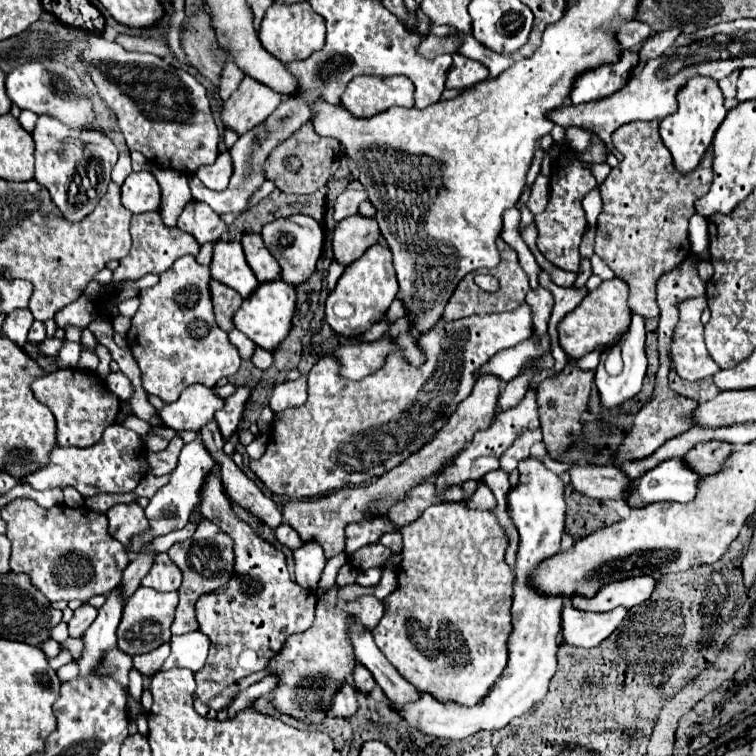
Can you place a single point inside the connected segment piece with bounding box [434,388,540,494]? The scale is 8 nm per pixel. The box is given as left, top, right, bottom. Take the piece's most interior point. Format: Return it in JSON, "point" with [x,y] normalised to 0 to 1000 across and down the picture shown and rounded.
{"point":[638,602]}

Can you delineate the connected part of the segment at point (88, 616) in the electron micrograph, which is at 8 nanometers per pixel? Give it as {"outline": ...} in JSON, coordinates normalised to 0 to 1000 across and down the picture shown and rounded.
{"outline":[[[108,799],[103,807],[98,807],[98,817],[90,825],[93,841],[106,844],[111,839],[111,833],[124,823],[127,815],[130,815],[130,807],[124,802],[119,802],[119,799]]]}

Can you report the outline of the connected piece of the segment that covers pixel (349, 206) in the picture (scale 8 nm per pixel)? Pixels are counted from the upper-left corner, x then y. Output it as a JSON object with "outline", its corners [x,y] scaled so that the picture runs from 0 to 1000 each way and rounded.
{"outline":[[[455,251],[447,262],[444,262],[444,280],[442,280],[442,288],[444,291],[452,291],[452,288],[460,288],[466,283],[474,283],[474,272],[476,267],[484,265],[484,254],[481,251]]]}

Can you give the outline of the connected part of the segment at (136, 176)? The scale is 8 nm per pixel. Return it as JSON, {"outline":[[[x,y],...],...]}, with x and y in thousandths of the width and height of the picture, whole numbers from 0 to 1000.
{"outline":[[[175,228],[161,243],[161,270],[175,283],[209,278],[214,249],[198,228]]]}

